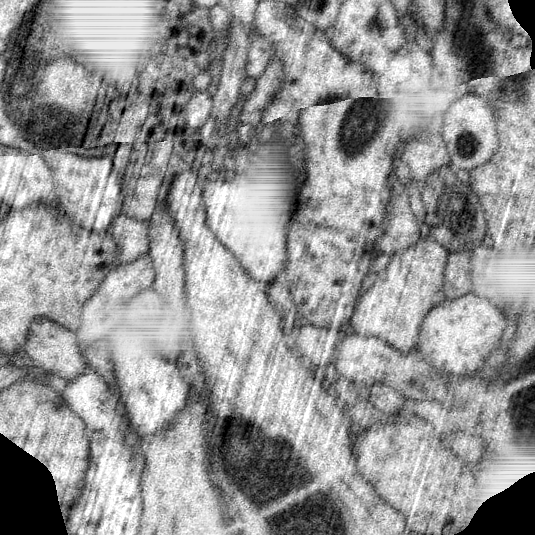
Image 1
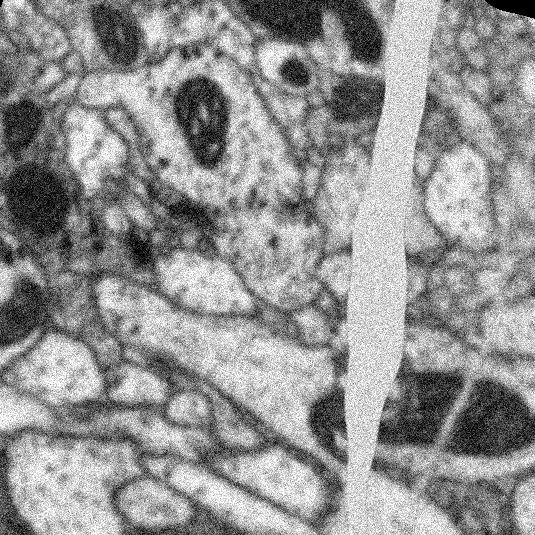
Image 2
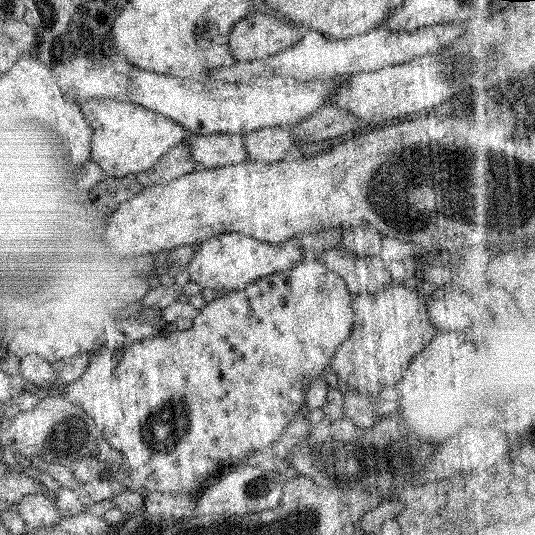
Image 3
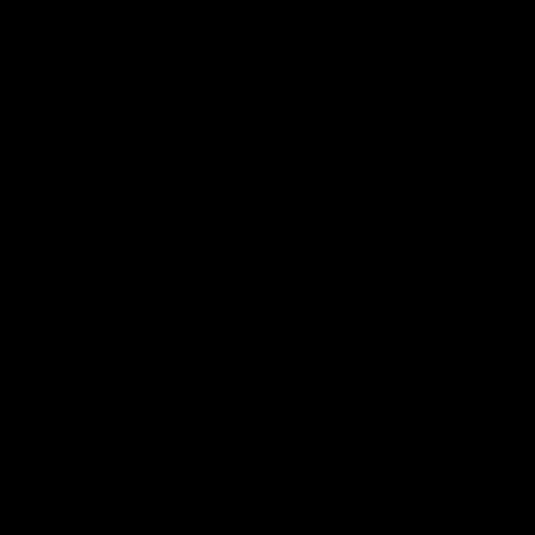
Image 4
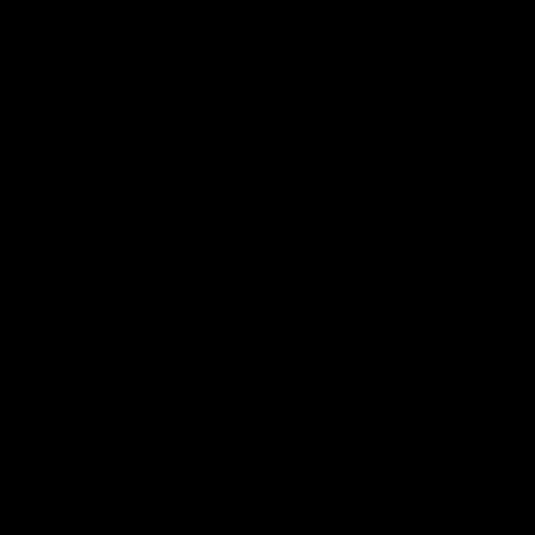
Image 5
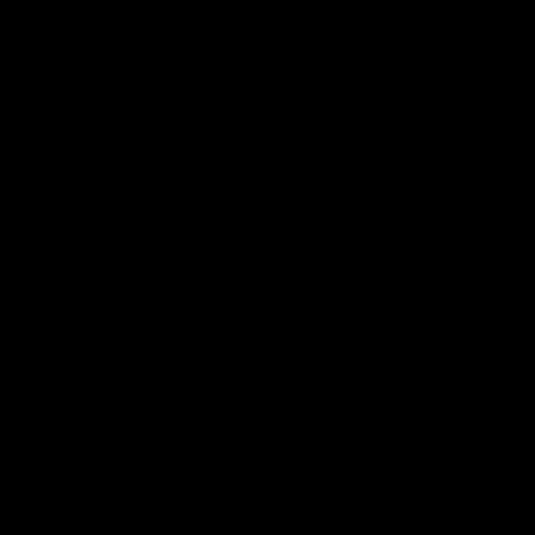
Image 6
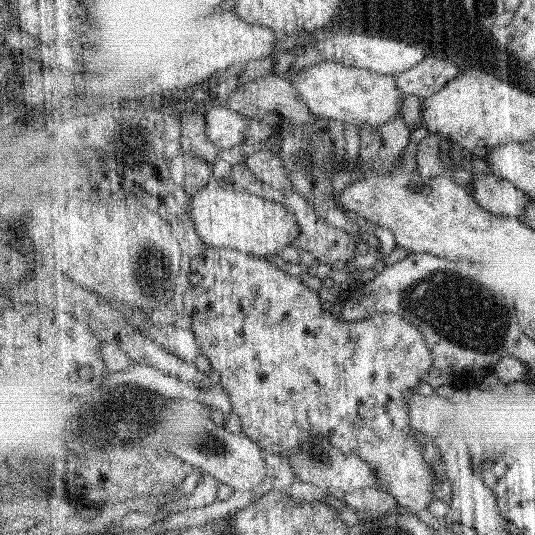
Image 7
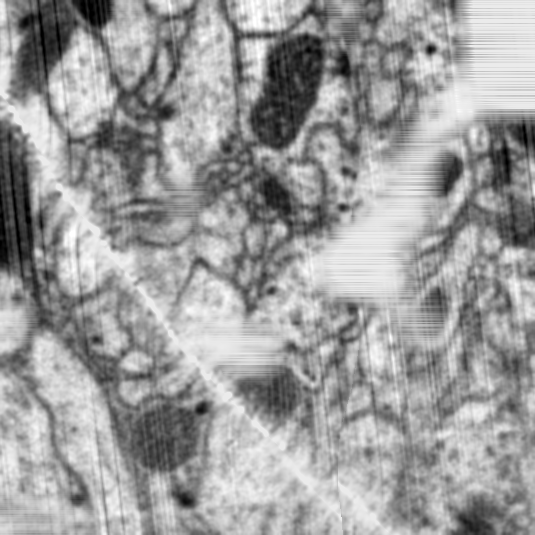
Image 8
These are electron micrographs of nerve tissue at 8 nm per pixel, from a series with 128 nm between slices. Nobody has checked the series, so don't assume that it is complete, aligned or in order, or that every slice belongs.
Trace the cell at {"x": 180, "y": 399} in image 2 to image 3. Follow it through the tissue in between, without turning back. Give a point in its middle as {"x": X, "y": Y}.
{"x": 269, "y": 144}

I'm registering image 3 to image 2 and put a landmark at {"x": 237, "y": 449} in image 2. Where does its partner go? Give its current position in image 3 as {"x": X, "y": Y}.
{"x": 306, "y": 115}

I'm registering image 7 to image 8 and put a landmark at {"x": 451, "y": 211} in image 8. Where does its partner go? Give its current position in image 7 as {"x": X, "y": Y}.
{"x": 281, "y": 459}

